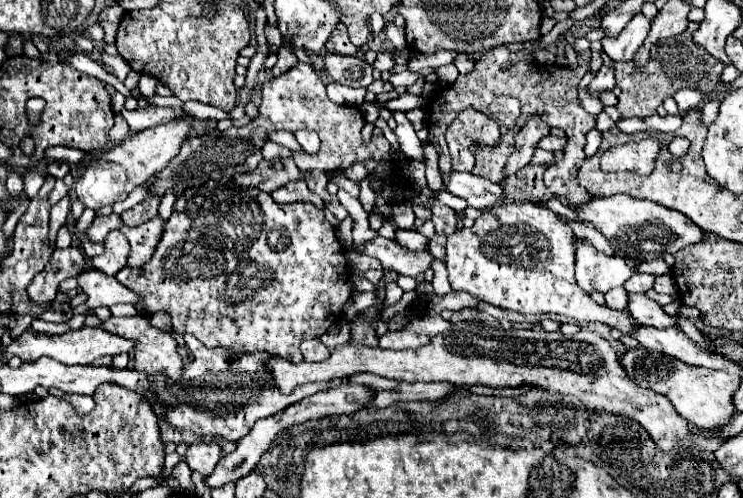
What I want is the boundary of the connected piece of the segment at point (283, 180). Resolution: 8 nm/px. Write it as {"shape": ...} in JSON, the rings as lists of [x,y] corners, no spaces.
{"shape":[[[283,158],[282,165],[282,169],[275,169],[271,161],[263,159],[253,173],[235,175],[235,183],[251,185],[251,187],[257,187],[257,189],[263,189],[263,191],[271,193],[271,191],[275,191],[277,187],[282,187],[288,182],[304,179],[302,172],[297,169],[293,159]]]}

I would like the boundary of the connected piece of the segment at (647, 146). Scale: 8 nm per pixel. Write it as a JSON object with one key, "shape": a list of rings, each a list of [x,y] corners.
{"shape":[[[643,139],[639,143],[609,148],[600,157],[600,168],[605,173],[630,171],[639,175],[649,175],[655,169],[659,147],[659,139]]]}

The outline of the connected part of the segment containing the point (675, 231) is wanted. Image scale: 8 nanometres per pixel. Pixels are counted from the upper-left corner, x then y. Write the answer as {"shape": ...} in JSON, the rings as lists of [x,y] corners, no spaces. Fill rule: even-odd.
{"shape":[[[627,195],[591,197],[585,205],[575,207],[575,213],[579,221],[591,223],[611,243],[617,257],[631,261],[653,261],[667,253],[675,255],[681,247],[703,239],[703,231],[683,213],[667,209],[659,203],[651,203]]]}

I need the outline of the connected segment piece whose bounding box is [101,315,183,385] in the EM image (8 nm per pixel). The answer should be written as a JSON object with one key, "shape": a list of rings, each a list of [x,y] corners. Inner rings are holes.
{"shape":[[[141,315],[111,317],[109,321],[101,323],[101,329],[137,341],[137,345],[135,345],[135,369],[139,369],[143,373],[149,373],[149,375],[163,375],[169,385],[173,385],[173,383],[177,383],[181,379],[181,375],[183,375],[183,361],[181,361],[181,357],[177,353],[177,341],[173,339],[171,333],[163,333],[161,329],[153,327],[149,323],[149,319],[145,319]]]}

